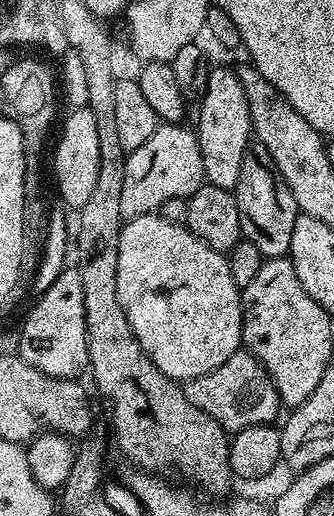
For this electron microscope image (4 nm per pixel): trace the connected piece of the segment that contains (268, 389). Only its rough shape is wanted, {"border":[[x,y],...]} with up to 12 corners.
{"border":[[252,353],[183,382],[186,399],[226,430],[270,425],[280,396]]}

